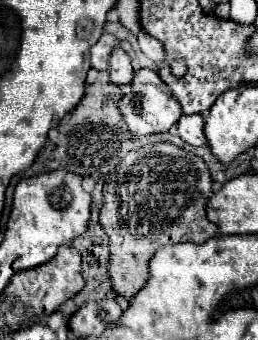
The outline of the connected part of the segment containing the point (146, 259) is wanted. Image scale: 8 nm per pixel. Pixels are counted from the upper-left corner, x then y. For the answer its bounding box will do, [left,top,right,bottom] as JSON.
[100,143,218,299]

